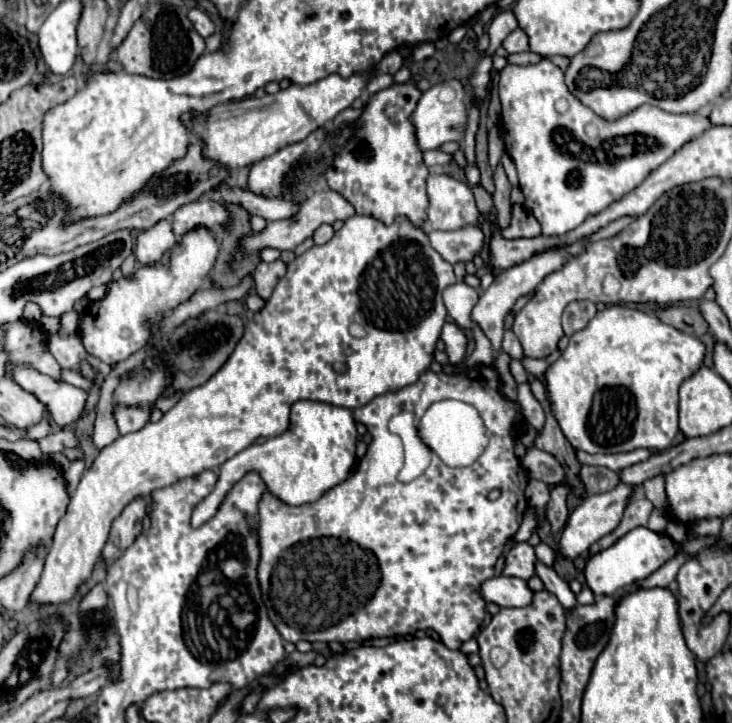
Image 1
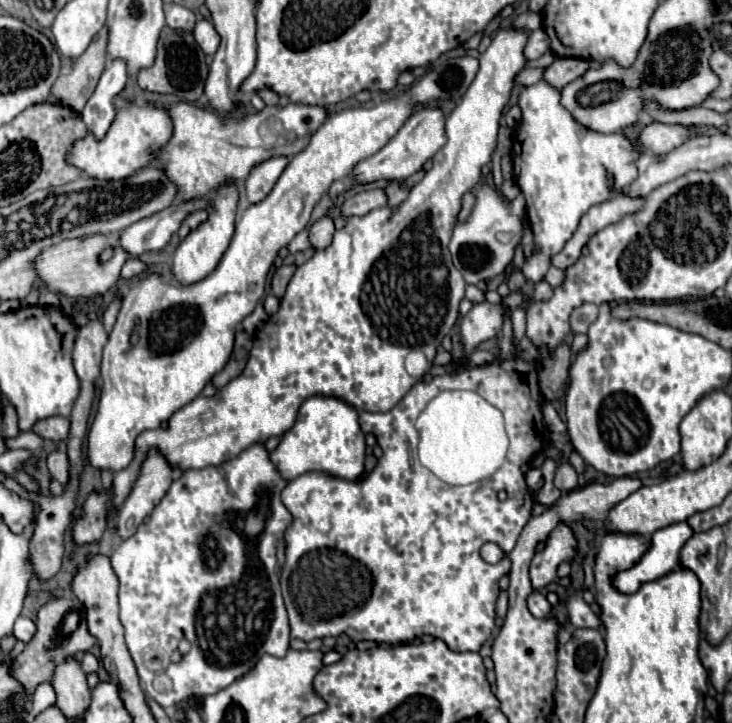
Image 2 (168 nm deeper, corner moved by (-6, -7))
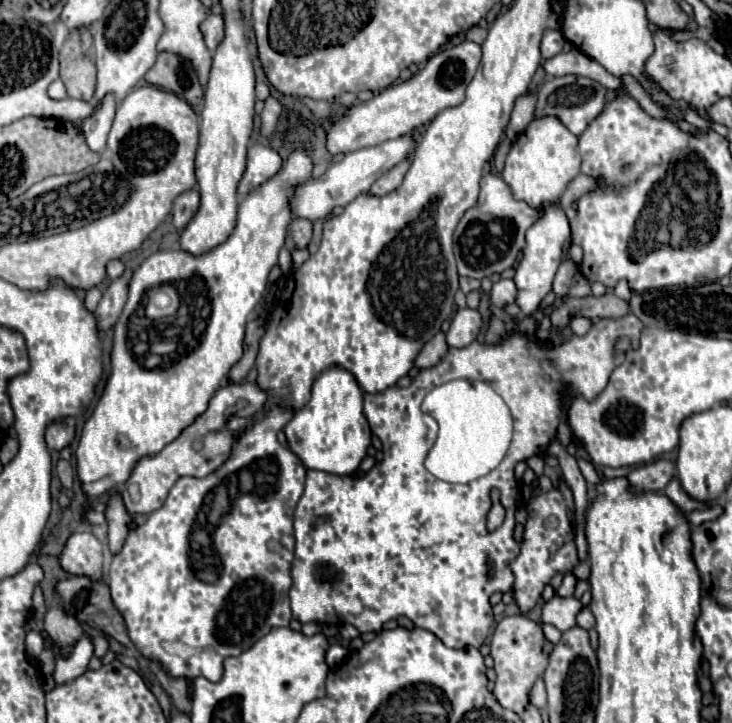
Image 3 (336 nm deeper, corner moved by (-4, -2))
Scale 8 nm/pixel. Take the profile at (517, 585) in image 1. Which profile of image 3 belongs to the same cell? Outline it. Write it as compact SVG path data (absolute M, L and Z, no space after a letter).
M554 596L542 608L542 622L556 626L560 632L566 632L576 626L576 614L584 608L584 604L576 598Z

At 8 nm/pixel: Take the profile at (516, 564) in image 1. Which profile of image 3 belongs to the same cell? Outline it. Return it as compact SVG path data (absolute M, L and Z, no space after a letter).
M560 480L558 488L532 496L526 504L526 512L528 512L528 518L524 524L520 554L512 562L508 562L516 578L512 586L514 602L522 614L530 612L536 606L544 586L552 580L552 576L560 572L566 574L578 564L578 554L576 554L576 544L574 544L576 508L574 508L570 486L564 480Z

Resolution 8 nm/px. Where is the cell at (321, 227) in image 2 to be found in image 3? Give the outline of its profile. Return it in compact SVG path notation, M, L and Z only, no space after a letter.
M294 218L288 226L288 236L292 238L294 246L300 250L300 248L306 248L310 238L312 238L312 224L304 218Z

